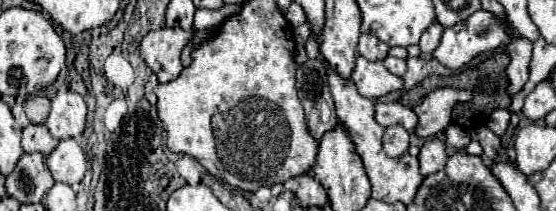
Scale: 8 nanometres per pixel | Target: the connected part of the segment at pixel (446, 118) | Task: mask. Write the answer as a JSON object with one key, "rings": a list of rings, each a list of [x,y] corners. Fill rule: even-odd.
{"rings":[[[434,89],[426,95],[426,99],[414,107],[414,113],[418,115],[416,135],[418,137],[432,137],[440,131],[444,131],[452,121],[452,109],[458,103],[470,101],[472,93],[466,89]]]}

